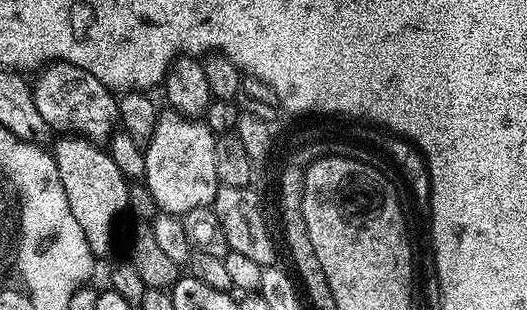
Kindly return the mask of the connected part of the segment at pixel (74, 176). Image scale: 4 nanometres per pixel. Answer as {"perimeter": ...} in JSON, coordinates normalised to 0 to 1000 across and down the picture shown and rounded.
{"perimeter":[[[121,432],[112,448],[97,494],[110,535],[110,574],[118,574],[118,613],[125,613],[125,652],[133,652],[133,681],[148,703],[148,729],[156,729],[156,755],[163,755],[175,816],[205,813],[220,748],[220,706],[228,681],[235,684],[243,668],[245,584],[184,455],[169,452],[157,432]]]}

